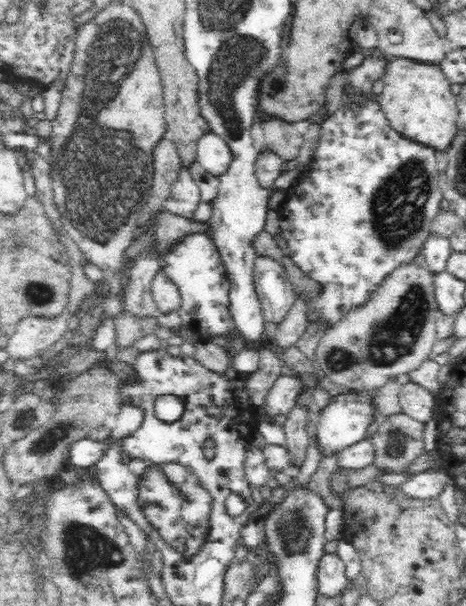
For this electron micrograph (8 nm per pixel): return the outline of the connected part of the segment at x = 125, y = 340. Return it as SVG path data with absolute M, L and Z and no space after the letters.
M121 312L115 317L117 325L117 344L115 347L124 348L134 345L139 339L145 340L147 335L153 335L158 326L158 316L147 318L134 317L126 312Z

